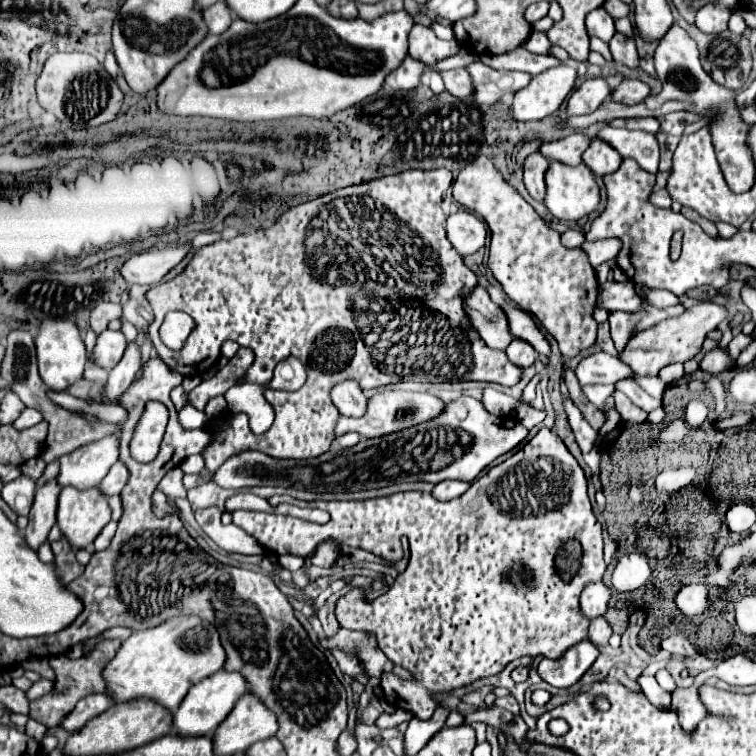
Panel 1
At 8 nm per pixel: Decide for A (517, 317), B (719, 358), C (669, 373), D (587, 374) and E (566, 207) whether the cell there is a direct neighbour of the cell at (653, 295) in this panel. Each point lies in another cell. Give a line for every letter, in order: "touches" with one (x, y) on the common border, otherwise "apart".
A: apart
B: apart
C: apart
D: apart
E: apart

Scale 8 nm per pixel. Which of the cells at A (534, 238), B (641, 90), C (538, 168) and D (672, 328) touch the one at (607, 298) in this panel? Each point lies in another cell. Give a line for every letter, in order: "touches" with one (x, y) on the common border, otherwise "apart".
A: touches (598, 295)
B: apart
C: apart
D: apart

